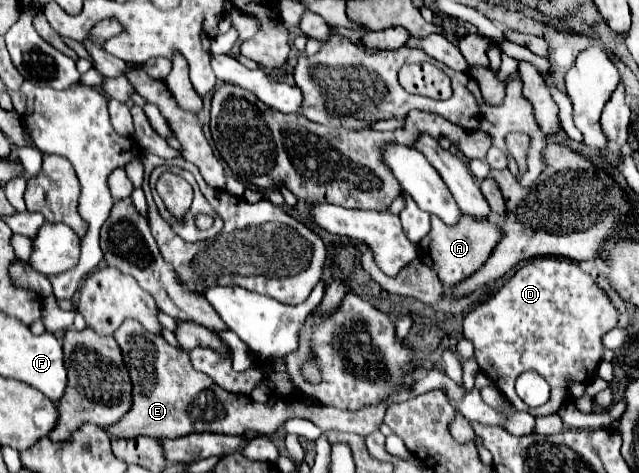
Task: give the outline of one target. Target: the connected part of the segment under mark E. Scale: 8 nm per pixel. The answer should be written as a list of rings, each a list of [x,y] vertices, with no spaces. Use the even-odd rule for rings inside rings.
[[[127,320],[115,334],[115,340],[125,356],[125,366],[129,368],[129,376],[133,380],[133,408],[119,420],[117,424],[111,424],[107,432],[117,438],[137,438],[137,436],[149,436],[149,438],[181,438],[193,432],[221,432],[221,434],[243,434],[243,432],[257,432],[259,436],[269,436],[277,432],[283,422],[291,418],[307,418],[313,424],[317,424],[323,432],[325,430],[339,430],[339,432],[357,432],[363,436],[369,436],[371,432],[379,430],[383,424],[385,410],[393,402],[405,402],[413,396],[425,394],[433,388],[445,388],[451,402],[461,402],[465,390],[457,386],[451,378],[437,370],[429,370],[423,378],[417,378],[409,384],[409,388],[401,388],[395,394],[383,398],[377,404],[363,406],[359,410],[337,410],[329,406],[305,406],[297,400],[285,400],[279,398],[273,406],[271,404],[259,404],[251,400],[249,396],[235,396],[231,392],[225,392],[223,388],[217,388],[209,376],[203,372],[197,372],[189,364],[189,352],[181,352],[173,346],[169,346],[161,336],[155,336],[147,332],[137,320]],[[177,354],[181,358],[183,366],[177,366]]]

